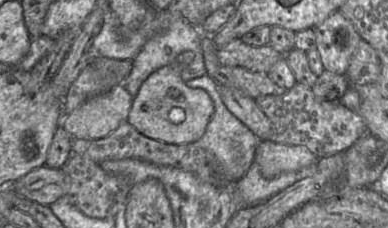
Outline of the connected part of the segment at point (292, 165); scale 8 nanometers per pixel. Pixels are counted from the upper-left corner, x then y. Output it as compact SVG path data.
M267 140L260 141L254 162L264 178L273 179L282 173L310 166L317 160L318 157L305 146L285 145Z

